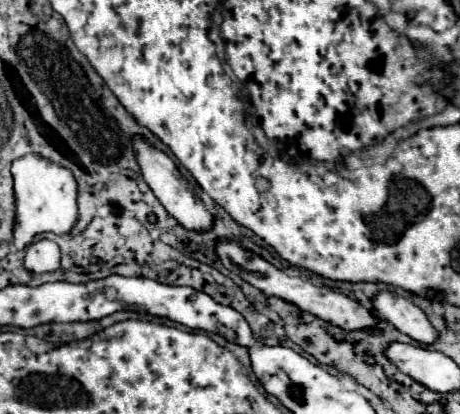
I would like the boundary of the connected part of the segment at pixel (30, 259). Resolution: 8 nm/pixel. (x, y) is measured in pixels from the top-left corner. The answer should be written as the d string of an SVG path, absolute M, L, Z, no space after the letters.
M41 239L27 247L25 267L31 273L49 273L59 269L59 259L61 259L61 253L57 243L49 239Z

